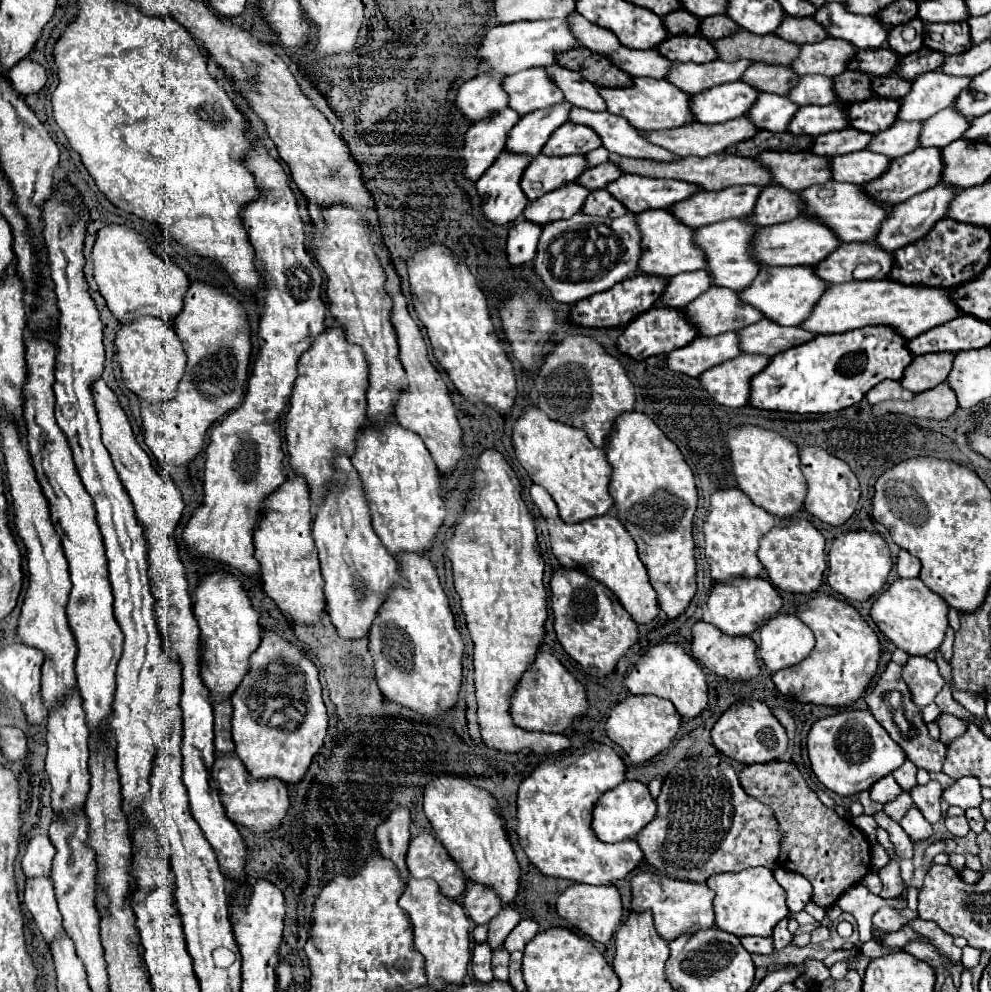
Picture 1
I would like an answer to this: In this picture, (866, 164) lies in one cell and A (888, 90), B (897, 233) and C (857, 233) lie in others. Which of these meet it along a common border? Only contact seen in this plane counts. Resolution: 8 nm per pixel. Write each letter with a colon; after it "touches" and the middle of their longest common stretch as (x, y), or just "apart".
A: apart
B: apart
C: touches (846, 182)

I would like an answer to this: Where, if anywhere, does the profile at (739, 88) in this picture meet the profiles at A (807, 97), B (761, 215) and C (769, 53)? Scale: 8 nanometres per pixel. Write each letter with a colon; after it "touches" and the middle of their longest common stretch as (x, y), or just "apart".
A: apart
B: apart
C: apart

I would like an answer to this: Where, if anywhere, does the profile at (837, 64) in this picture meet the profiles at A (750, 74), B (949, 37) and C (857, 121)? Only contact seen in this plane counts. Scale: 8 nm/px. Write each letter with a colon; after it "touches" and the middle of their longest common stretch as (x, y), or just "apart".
A: touches (793, 71)
B: apart
C: apart

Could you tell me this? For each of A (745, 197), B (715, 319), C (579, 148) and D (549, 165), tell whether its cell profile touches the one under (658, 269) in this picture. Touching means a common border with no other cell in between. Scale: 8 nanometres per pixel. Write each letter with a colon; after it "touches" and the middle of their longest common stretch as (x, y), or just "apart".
A: touches (679, 221)
B: apart
C: apart
D: apart

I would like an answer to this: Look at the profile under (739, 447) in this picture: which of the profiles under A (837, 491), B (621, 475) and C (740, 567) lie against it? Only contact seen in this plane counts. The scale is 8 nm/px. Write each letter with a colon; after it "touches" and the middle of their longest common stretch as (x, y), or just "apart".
A: touches (804, 478)
B: apart
C: touches (757, 504)

